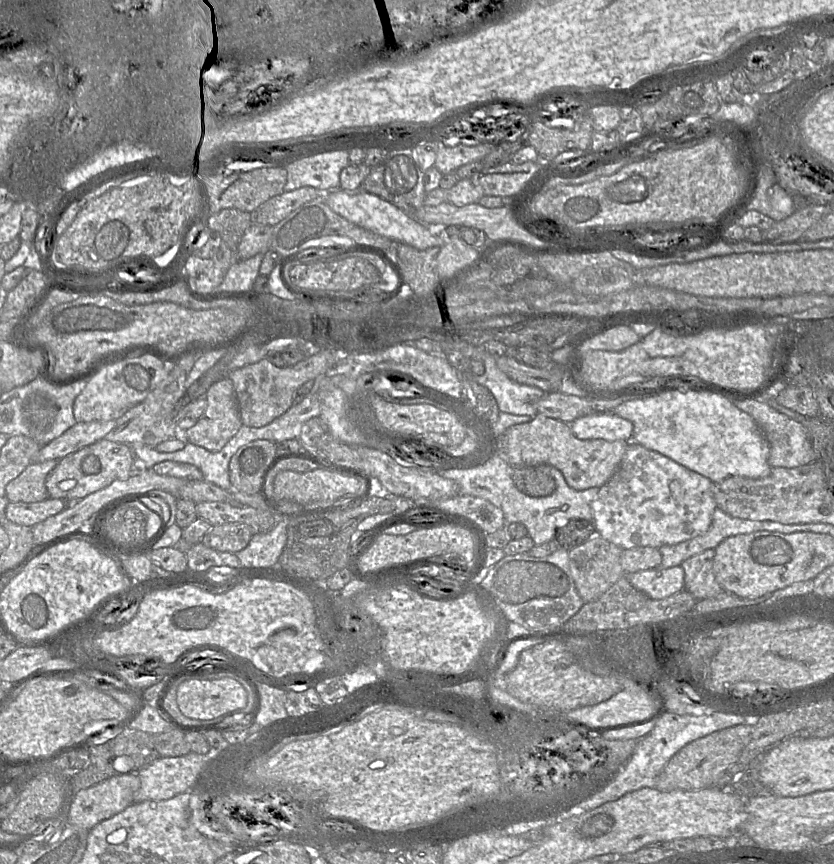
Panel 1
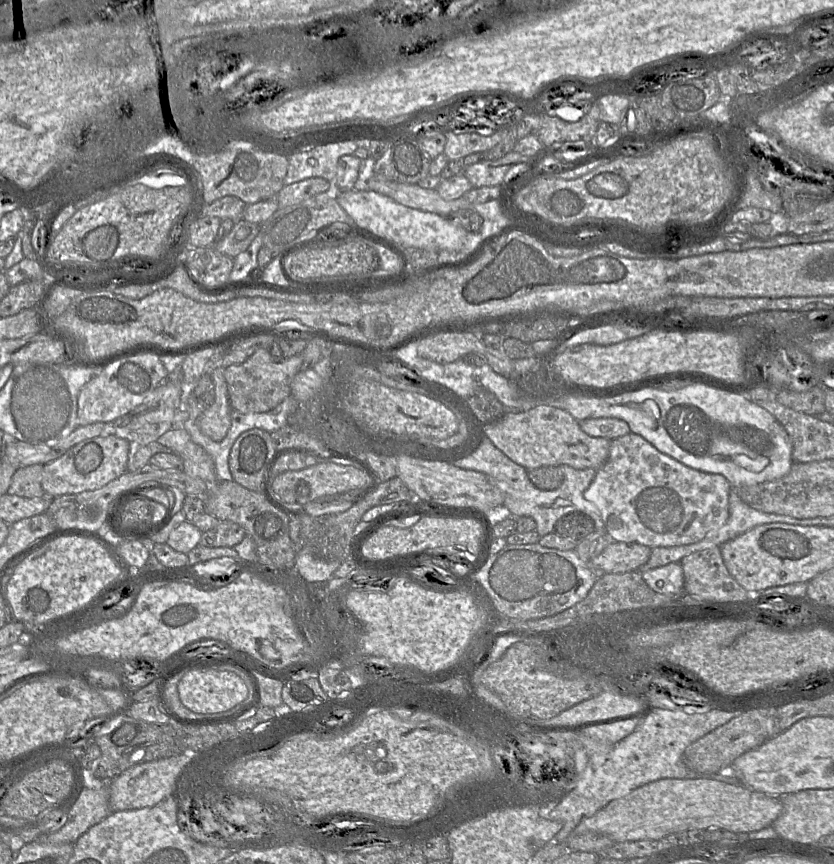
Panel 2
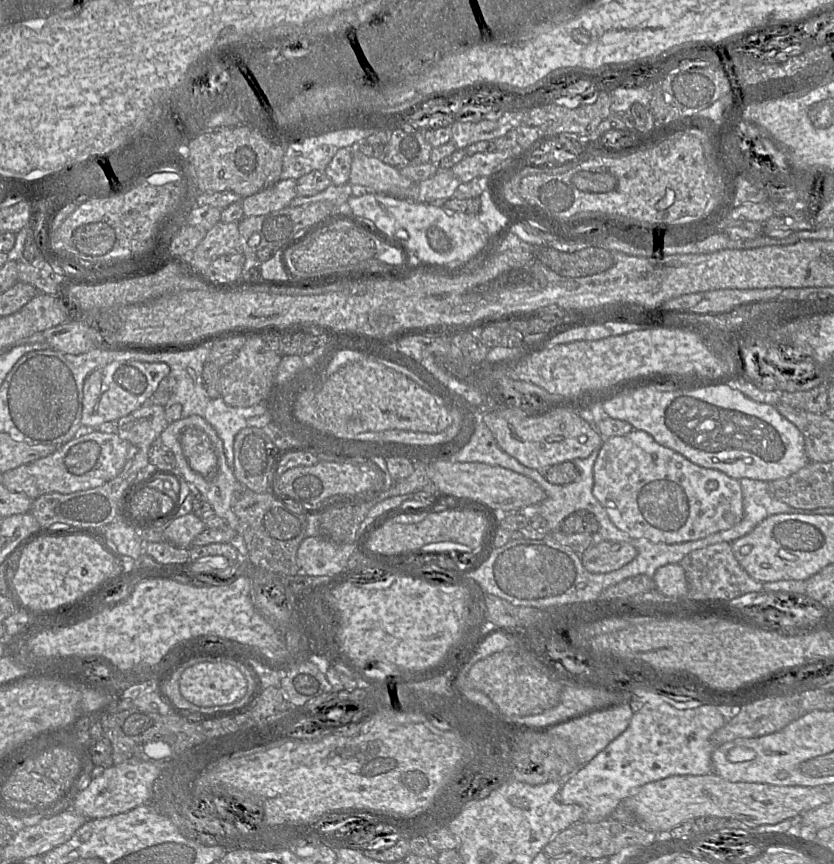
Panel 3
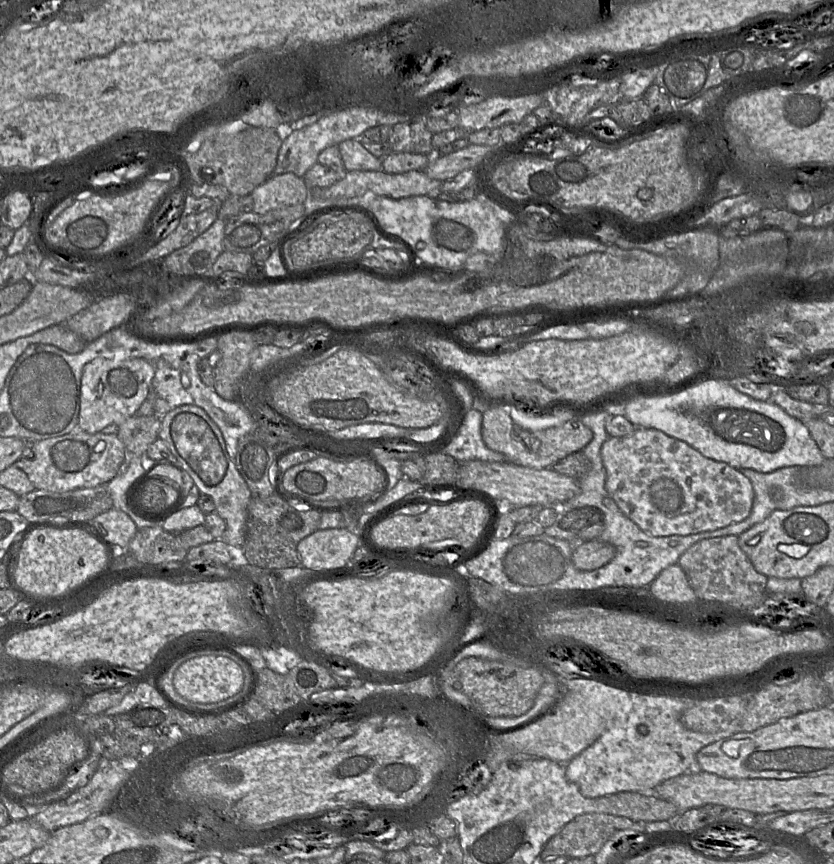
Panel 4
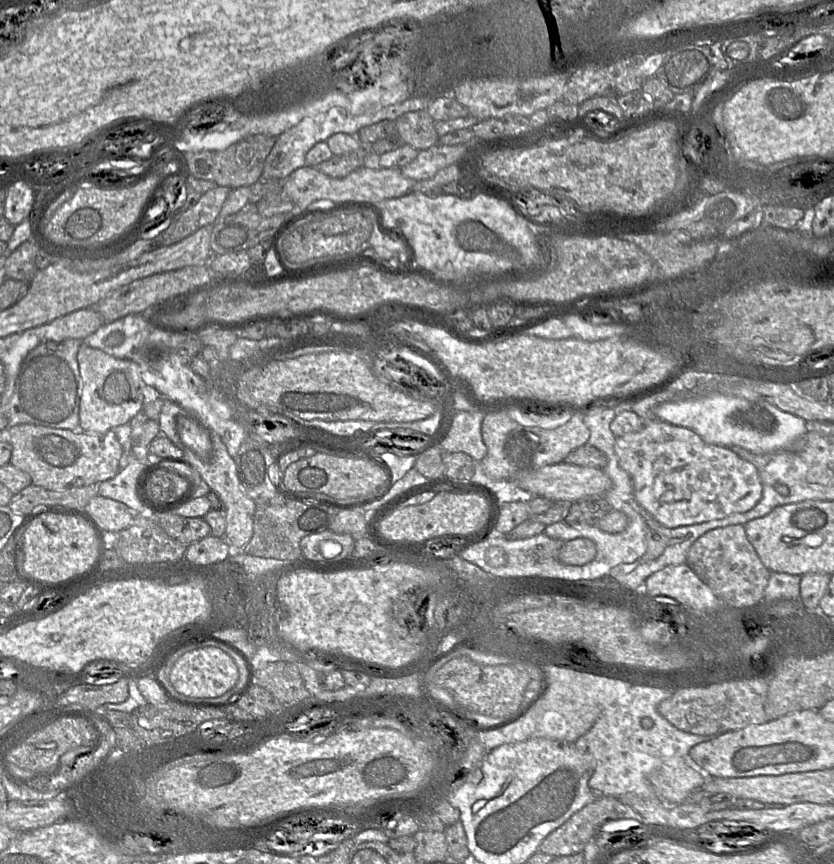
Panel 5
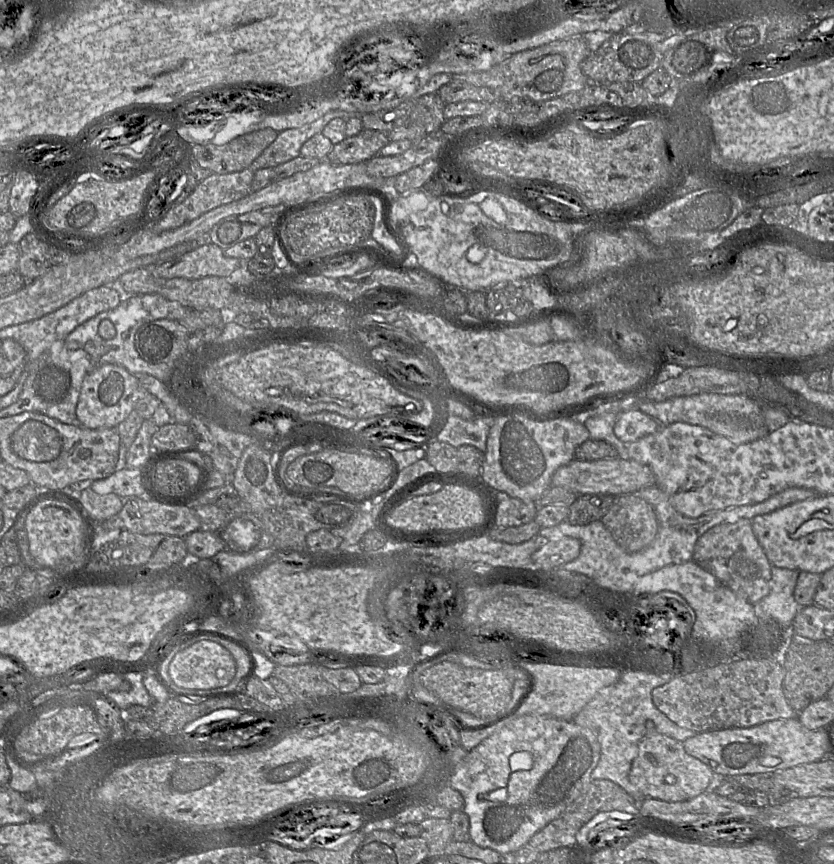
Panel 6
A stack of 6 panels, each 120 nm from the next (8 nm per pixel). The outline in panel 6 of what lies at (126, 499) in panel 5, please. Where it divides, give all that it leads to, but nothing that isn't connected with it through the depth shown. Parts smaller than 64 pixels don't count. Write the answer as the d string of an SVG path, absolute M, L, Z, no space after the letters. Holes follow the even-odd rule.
M140 468L115 471L105 479L93 481L91 489L100 495L115 494L120 498L138 497L149 500L141 483Z

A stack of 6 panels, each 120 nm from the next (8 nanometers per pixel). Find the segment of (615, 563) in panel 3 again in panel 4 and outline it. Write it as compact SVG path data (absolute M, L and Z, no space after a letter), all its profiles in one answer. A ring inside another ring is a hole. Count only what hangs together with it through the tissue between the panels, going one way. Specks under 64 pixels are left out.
M589 540L573 547L572 563L582 571L592 571L608 564L616 555L616 548L605 541Z

